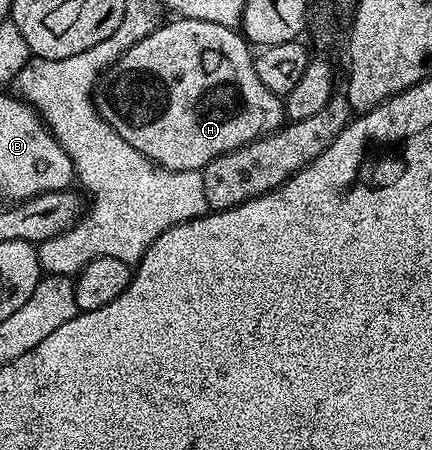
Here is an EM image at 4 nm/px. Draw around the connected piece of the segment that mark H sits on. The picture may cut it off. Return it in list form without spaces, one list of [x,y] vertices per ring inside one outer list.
[[[174,17],[171,20],[132,45],[132,49],[106,68],[96,84],[94,108],[132,149],[169,172],[201,171],[216,157],[240,149],[283,126],[283,100],[256,77],[255,52],[235,28],[199,19]]]

